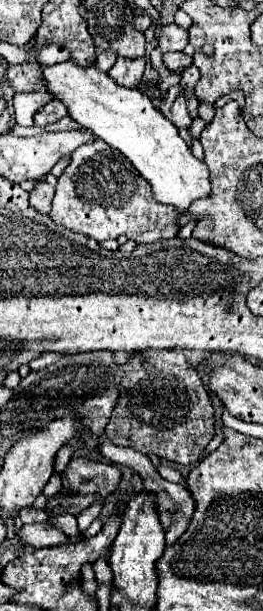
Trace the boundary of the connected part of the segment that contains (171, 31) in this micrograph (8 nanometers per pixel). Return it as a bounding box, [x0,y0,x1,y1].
[158,24,188,52]

